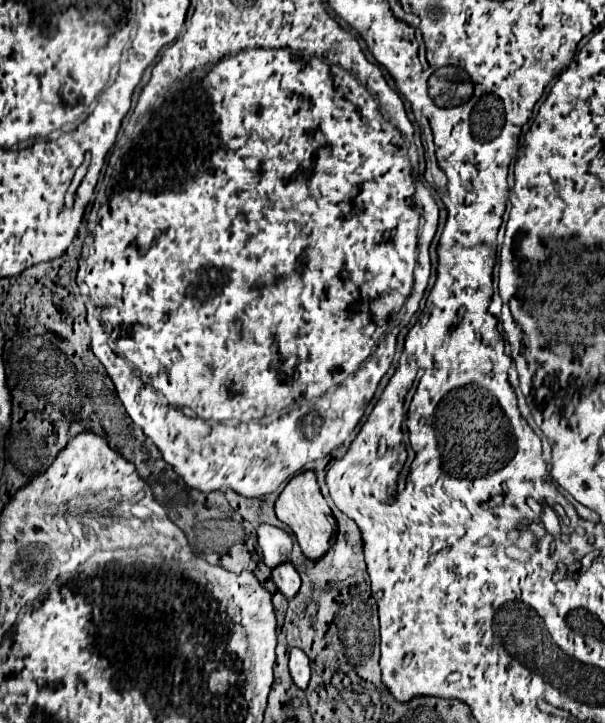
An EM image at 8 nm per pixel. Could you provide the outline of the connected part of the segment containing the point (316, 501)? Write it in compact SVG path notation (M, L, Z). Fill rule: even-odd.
M312 470L296 474L286 484L286 488L280 492L280 496L276 500L276 516L278 516L278 520L282 520L286 526L290 526L290 530L296 534L296 540L298 540L304 556L310 558L310 560L318 560L332 546L334 524L328 520L328 514L332 514L332 510L326 504L324 496L320 494L316 474Z

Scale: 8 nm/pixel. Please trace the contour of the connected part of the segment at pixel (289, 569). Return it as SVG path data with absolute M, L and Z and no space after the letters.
M290 562L278 564L276 568L272 568L272 580L286 598L292 598L300 588L300 576Z

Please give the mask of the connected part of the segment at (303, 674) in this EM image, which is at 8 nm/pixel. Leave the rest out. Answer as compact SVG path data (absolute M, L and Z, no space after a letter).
M300 648L290 650L290 676L298 688L306 688L310 682L310 660Z

